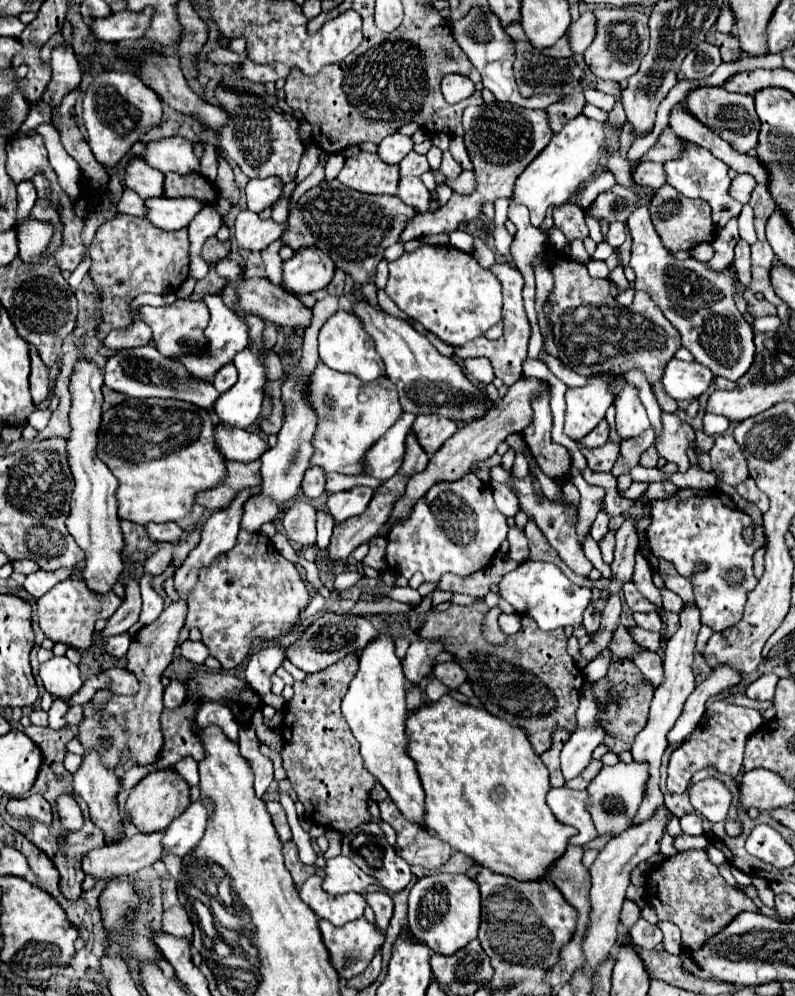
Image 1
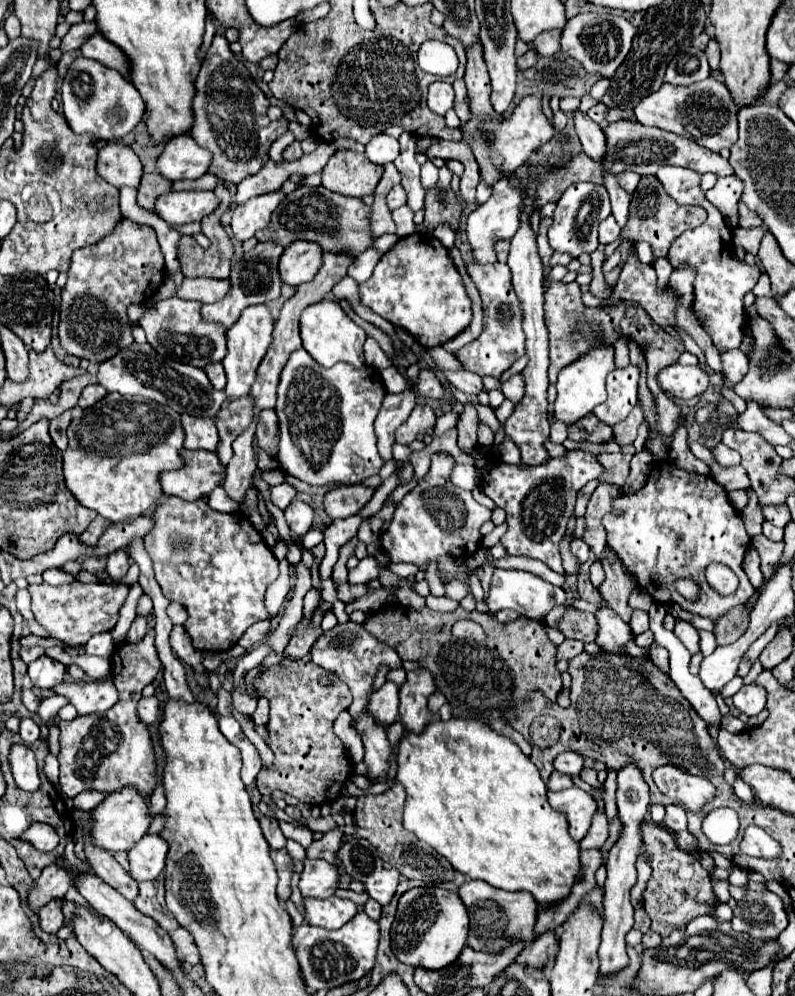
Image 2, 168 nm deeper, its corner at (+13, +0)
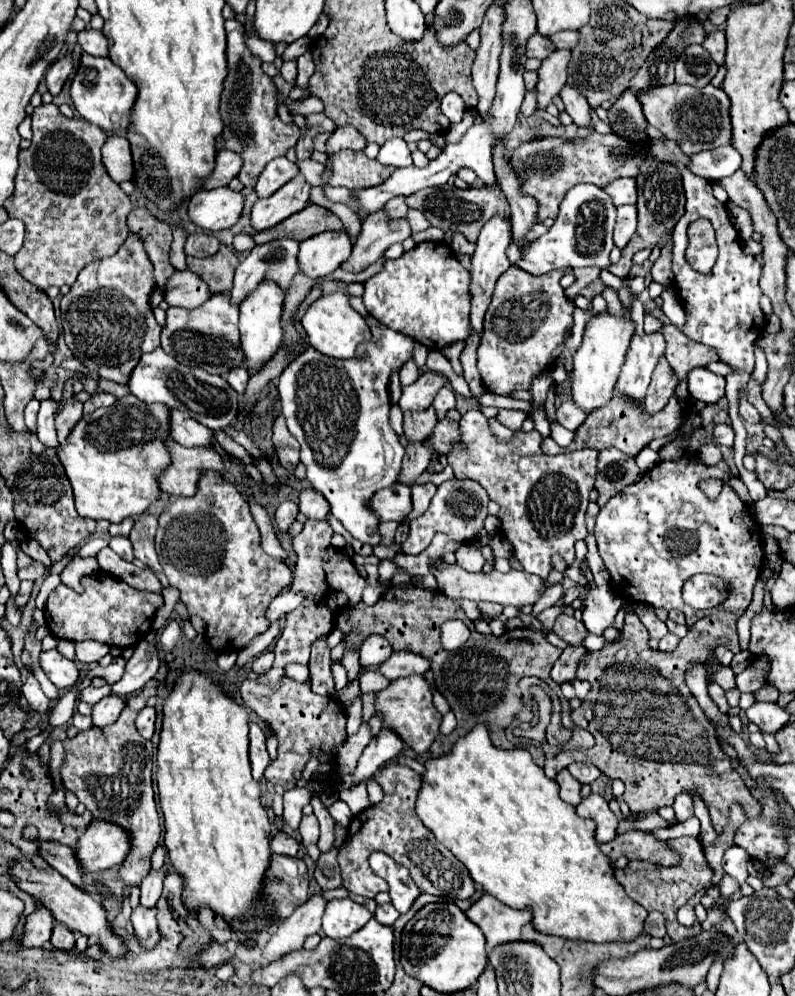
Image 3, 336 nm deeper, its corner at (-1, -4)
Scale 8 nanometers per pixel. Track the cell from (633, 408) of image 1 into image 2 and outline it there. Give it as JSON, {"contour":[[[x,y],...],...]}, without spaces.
{"contour":[[[630,363],[622,369],[614,369],[608,379],[606,379],[606,393],[608,399],[594,407],[594,415],[614,427],[616,423],[624,421],[626,415],[632,411],[636,405],[636,395],[638,395],[638,375],[640,367]]]}

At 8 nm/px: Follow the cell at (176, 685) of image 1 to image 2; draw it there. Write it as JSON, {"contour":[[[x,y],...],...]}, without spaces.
{"contour":[[[142,697],[138,701],[138,717],[142,719],[142,723],[152,725],[158,721],[158,699],[156,697]]]}

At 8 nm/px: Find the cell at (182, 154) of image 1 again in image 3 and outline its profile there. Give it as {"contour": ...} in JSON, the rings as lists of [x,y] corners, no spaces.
{"contour":[[[228,149],[216,151],[214,169],[212,169],[212,173],[202,181],[202,187],[204,187],[204,189],[216,189],[216,187],[228,185],[228,181],[238,175],[240,167],[242,167],[240,155],[236,155],[234,151],[228,151]]]}

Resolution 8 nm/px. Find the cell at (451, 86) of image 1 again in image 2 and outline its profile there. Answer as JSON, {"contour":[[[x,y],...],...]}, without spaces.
{"contour":[[[436,81],[430,85],[430,91],[428,91],[428,107],[438,113],[438,115],[444,115],[454,103],[454,89],[450,83],[444,83],[444,81]]]}

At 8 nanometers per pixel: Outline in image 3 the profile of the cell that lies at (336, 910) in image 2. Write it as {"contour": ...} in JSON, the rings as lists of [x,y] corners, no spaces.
{"contour":[[[332,899],[322,917],[322,931],[332,939],[342,939],[362,929],[372,919],[364,905],[352,899]]]}

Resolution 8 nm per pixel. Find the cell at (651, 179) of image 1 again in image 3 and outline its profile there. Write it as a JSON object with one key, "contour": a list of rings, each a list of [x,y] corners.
{"contour":[[[632,177],[616,179],[616,183],[610,183],[604,189],[608,191],[608,195],[612,195],[616,205],[636,203],[636,179],[632,179]]]}

